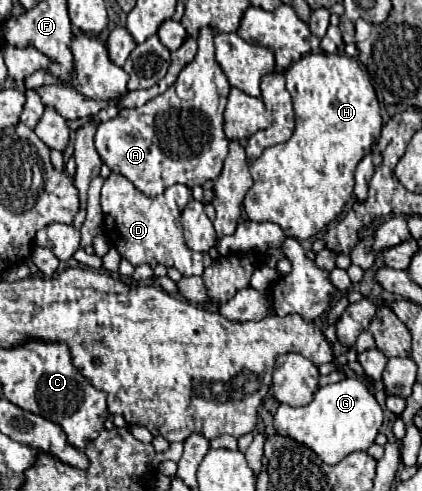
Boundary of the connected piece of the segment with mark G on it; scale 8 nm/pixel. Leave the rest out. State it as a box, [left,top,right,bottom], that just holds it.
[274,377,384,465]

